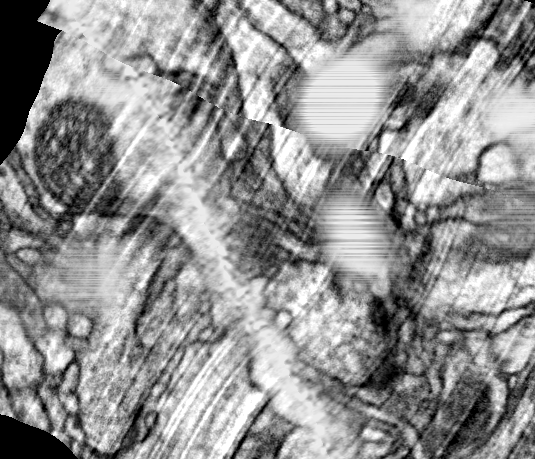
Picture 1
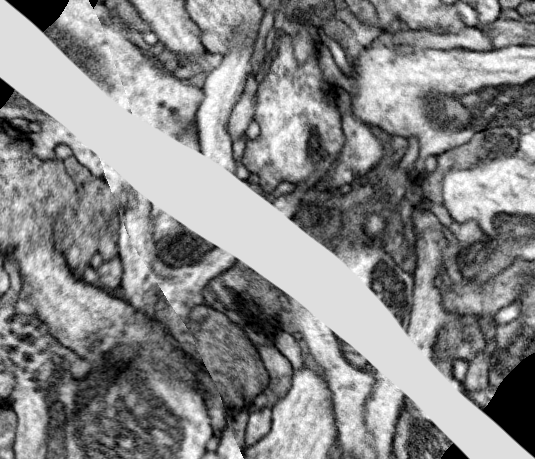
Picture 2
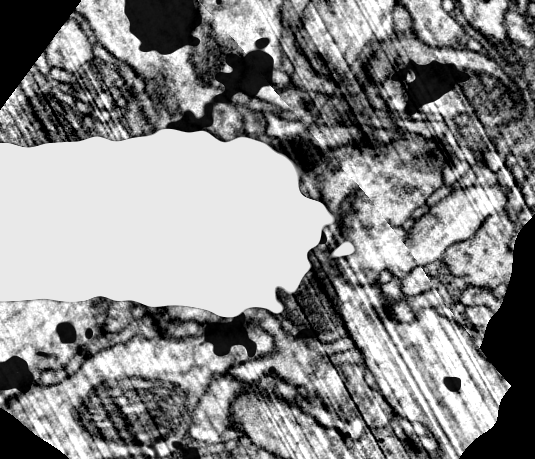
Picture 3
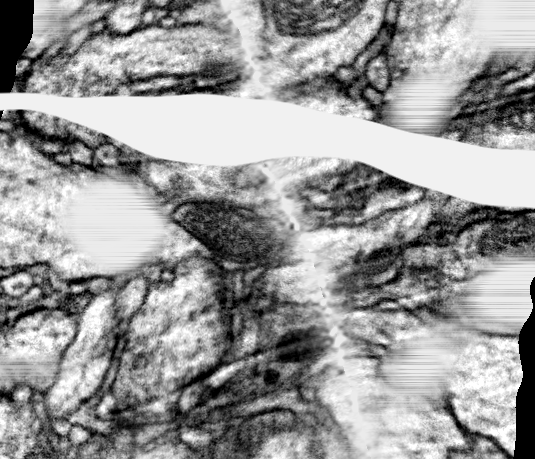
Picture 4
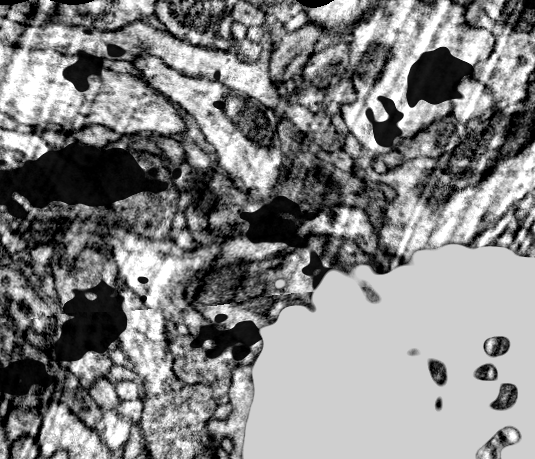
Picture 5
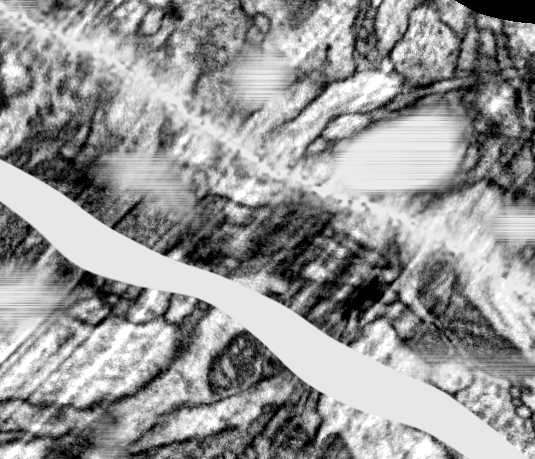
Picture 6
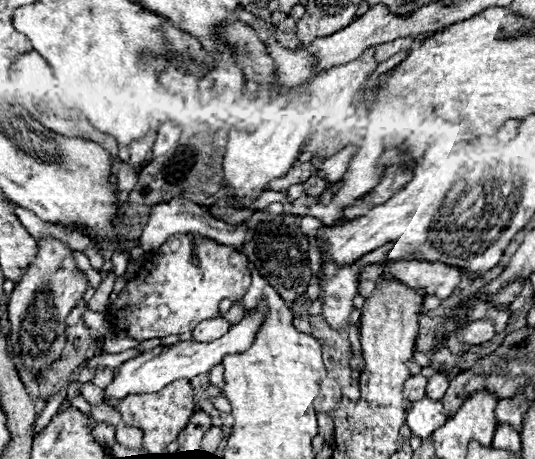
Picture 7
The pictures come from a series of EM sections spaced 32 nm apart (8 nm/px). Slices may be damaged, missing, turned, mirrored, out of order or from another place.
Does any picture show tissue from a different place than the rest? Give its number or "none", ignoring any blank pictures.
none

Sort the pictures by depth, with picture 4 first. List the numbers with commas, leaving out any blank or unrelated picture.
4, 3, 7, 1, 5, 2, 6

